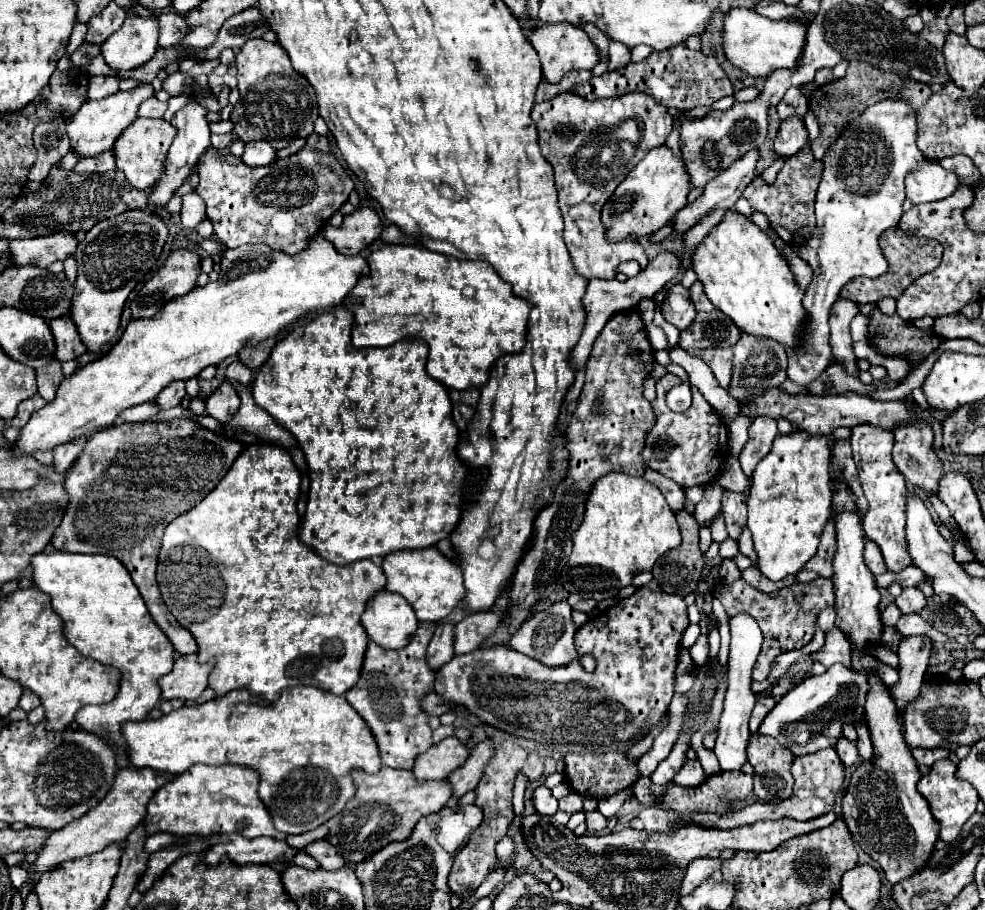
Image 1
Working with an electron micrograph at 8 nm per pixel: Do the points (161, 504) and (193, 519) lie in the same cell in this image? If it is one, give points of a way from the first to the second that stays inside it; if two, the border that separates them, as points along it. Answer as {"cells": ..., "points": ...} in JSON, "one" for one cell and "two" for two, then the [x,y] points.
{"cells":"two","points":[[158,564],[166,526],[174,518],[185,514],[206,498],[230,471],[232,464],[240,455]]}

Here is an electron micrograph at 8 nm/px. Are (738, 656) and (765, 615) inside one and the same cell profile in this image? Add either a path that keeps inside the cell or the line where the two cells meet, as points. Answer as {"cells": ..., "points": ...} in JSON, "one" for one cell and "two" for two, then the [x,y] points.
{"cells":"two","points":[[730,617],[741,613],[750,614],[751,617],[756,619],[760,630],[763,632],[763,644],[754,666],[753,681]]}

